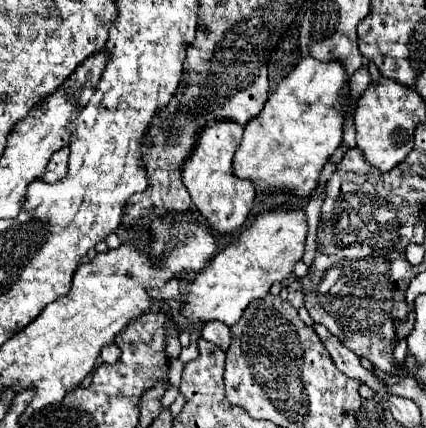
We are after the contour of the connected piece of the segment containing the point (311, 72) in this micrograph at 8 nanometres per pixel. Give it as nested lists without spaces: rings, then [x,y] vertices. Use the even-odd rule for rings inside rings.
[[[304,57],[292,69],[292,73],[274,89],[268,97],[264,109],[248,121],[244,129],[242,143],[234,155],[234,173],[238,177],[248,177],[254,181],[258,191],[290,189],[292,193],[306,197],[318,187],[318,177],[326,161],[334,155],[338,145],[342,145],[342,95],[348,91],[348,77],[344,65],[338,61],[318,61],[314,57]]]

